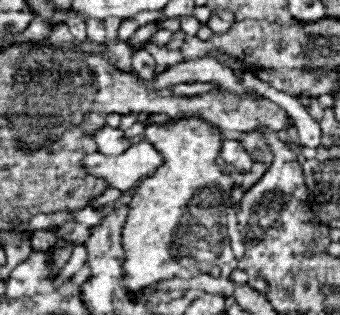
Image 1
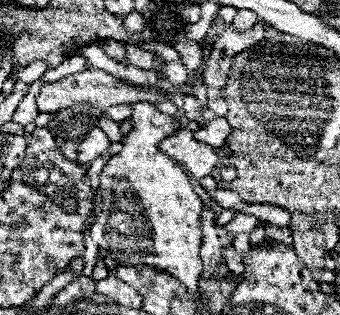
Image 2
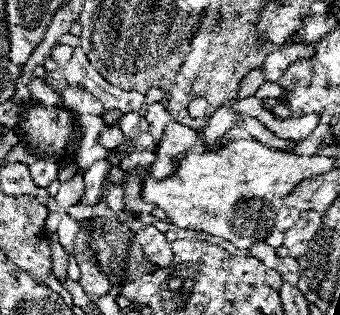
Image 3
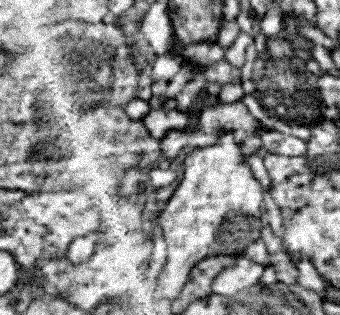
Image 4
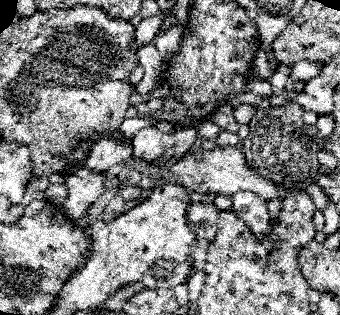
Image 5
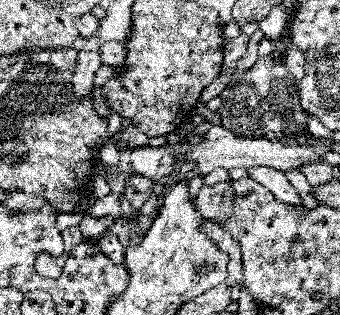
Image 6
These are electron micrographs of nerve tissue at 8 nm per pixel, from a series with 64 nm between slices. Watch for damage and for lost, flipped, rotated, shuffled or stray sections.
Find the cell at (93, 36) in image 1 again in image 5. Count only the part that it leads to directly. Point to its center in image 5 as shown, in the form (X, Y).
(149, 8)

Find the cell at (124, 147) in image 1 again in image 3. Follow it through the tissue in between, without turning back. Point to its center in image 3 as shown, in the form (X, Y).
(158, 118)

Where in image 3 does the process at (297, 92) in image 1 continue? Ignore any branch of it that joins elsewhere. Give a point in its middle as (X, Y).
(14, 226)

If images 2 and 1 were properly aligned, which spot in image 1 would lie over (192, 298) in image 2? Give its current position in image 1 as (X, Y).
(126, 310)

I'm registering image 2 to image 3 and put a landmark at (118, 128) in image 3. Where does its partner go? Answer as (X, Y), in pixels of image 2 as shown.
(190, 93)

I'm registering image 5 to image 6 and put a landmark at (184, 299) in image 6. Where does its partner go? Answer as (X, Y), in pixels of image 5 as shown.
(134, 288)

